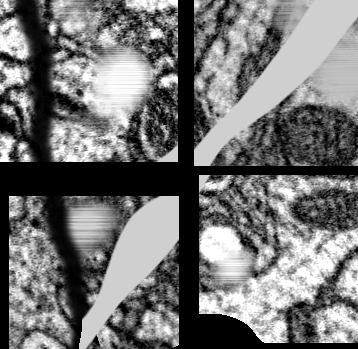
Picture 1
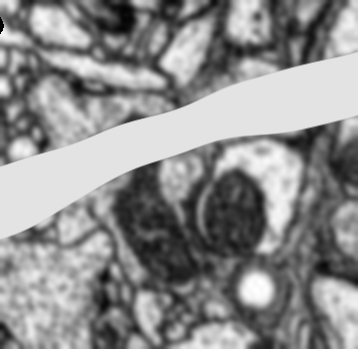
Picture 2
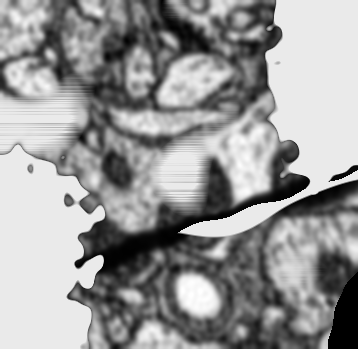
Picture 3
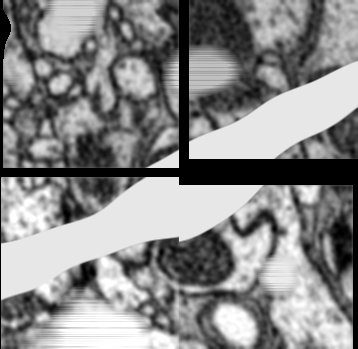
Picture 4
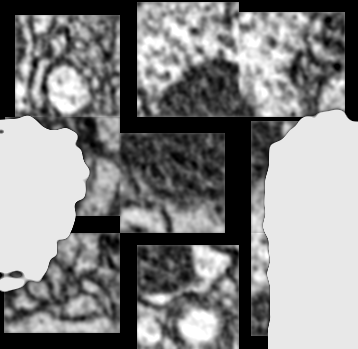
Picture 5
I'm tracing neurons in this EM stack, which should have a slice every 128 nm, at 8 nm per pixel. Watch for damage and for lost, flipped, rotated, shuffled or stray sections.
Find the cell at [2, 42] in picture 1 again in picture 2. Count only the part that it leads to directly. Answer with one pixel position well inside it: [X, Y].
[50, 22]

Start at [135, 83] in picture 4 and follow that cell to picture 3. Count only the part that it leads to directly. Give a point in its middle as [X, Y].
[199, 75]

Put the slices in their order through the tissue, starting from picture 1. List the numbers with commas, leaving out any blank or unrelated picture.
1, 3, 2, 4, 5

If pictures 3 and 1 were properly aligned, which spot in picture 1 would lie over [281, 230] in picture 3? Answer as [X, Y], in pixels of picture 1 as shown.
[296, 180]

